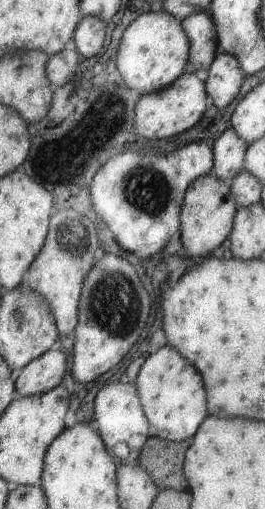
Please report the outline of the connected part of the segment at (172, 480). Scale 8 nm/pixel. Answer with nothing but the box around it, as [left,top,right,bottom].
[137,436,191,491]

